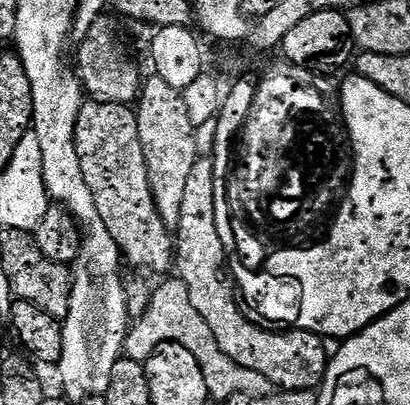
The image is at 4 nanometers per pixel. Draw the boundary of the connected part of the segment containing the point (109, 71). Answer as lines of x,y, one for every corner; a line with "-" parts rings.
101,16
90,28
90,32
79,39
74,73
80,79
81,87
89,99
126,106
139,99
142,73
140,74
139,64
128,55
128,46
120,35
119,24
115,22
117,19
108,17

